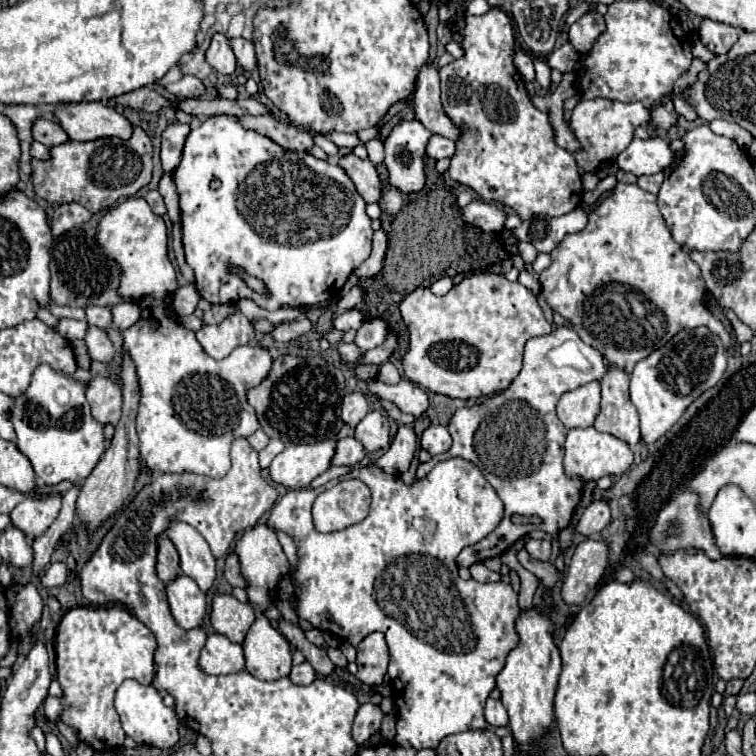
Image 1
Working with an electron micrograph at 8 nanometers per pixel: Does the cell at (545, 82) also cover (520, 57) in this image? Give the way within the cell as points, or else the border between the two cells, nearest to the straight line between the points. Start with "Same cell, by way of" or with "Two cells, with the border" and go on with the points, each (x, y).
Two cells, with the border (533, 56), (533, 63), (536, 72), (534, 80)

